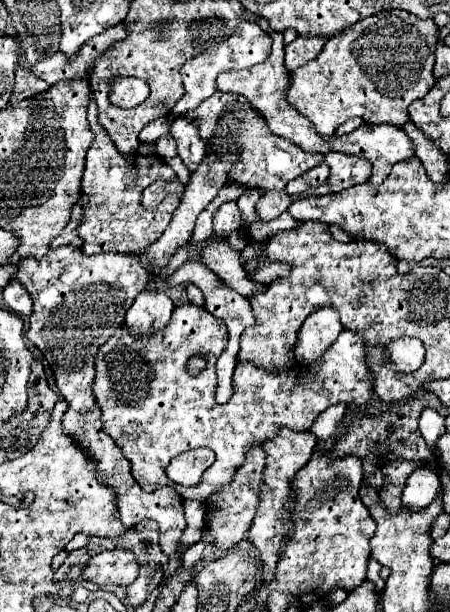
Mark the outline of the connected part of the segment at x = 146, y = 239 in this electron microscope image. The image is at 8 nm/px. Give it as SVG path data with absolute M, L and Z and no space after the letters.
M93 95L88 104L88 124L90 130L96 134L92 146L86 154L86 170L82 176L80 200L86 200L82 206L82 222L78 226L78 234L84 240L82 252L84 254L102 254L102 252L120 252L120 254L142 254L148 246L152 246L166 226L174 210L180 204L178 194L166 194L166 198L158 204L156 210L148 212L142 206L142 192L156 180L172 180L176 174L174 170L158 156L142 156L134 154L120 154L114 142L108 138L106 130L98 124L98 110Z

